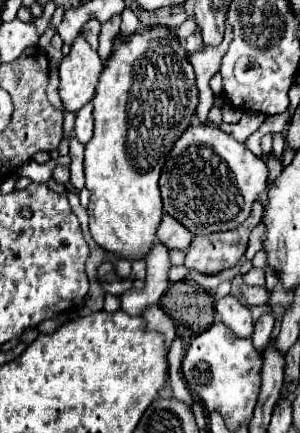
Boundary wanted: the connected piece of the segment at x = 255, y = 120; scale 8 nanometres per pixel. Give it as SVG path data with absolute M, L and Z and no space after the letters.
M244 113L242 119L236 125L220 123L220 129L226 131L226 133L230 133L234 139L238 139L238 141L244 143L246 137L252 135L264 123L264 119L266 119L266 115L262 115L262 113Z

